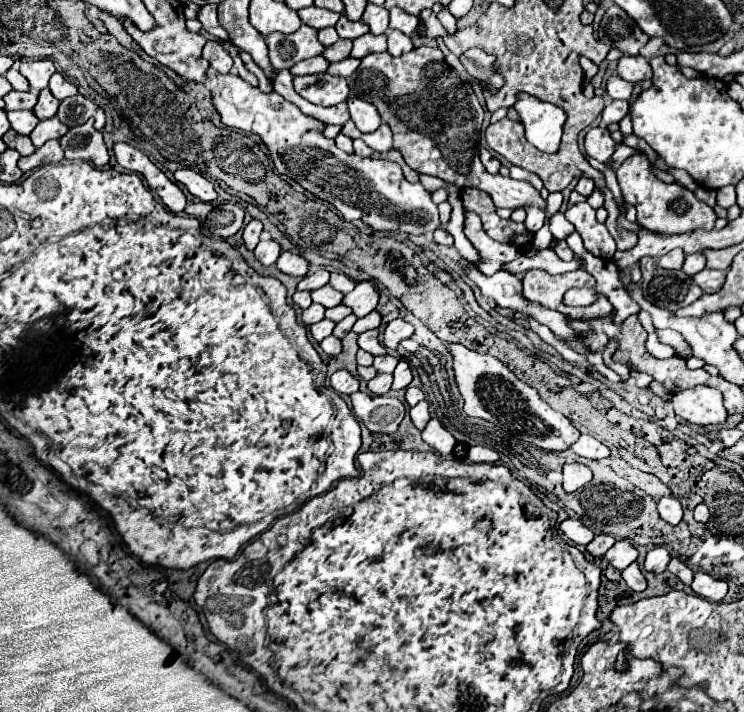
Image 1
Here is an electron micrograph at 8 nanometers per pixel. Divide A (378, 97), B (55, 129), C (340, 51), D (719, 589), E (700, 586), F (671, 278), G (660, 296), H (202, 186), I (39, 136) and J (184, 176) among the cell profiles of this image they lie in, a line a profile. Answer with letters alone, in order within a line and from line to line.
A
B I
C
D E
F G
H J

